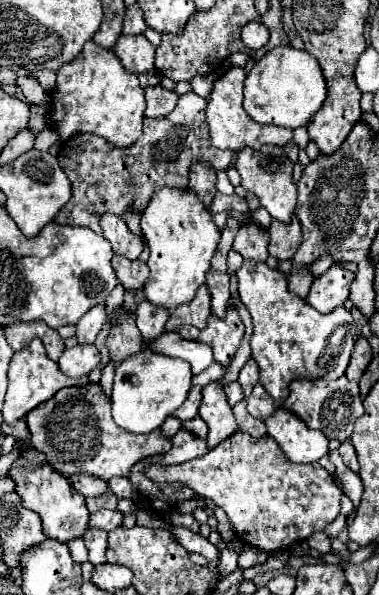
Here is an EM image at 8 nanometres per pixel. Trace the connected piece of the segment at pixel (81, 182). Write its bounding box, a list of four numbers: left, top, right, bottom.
[54,92,232,234]

